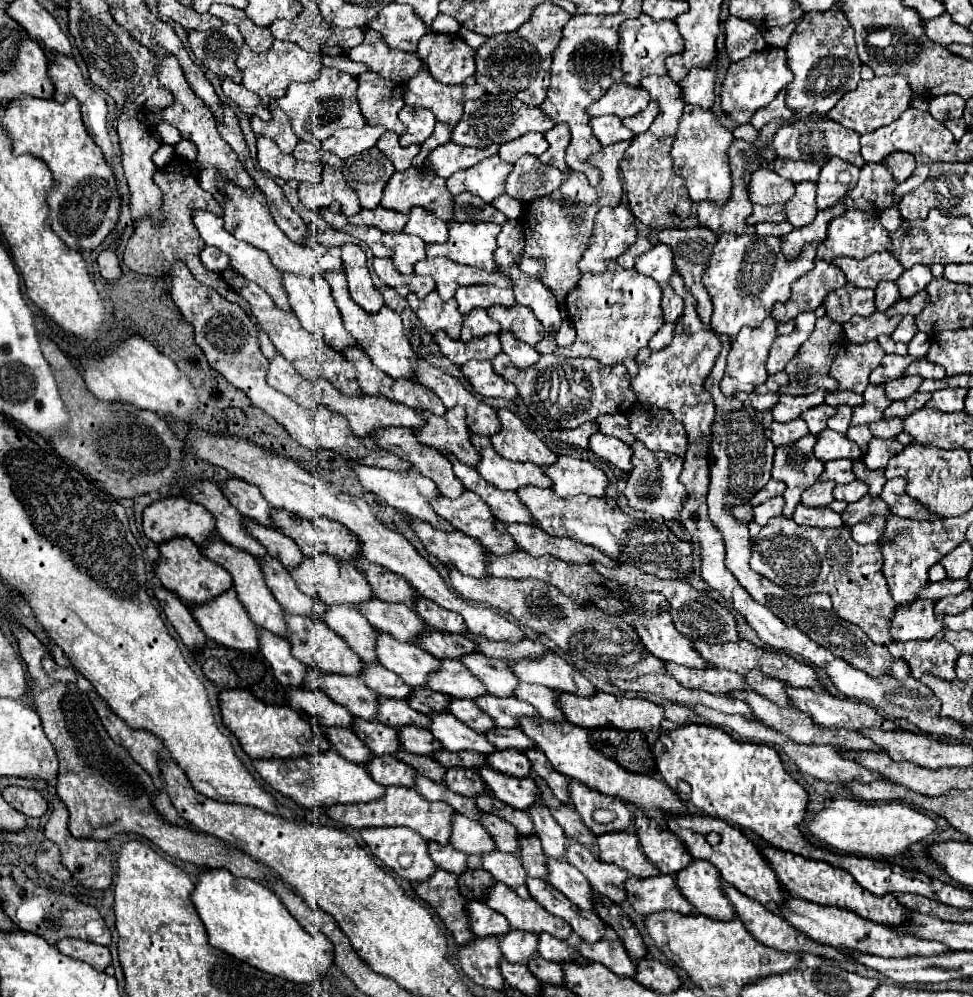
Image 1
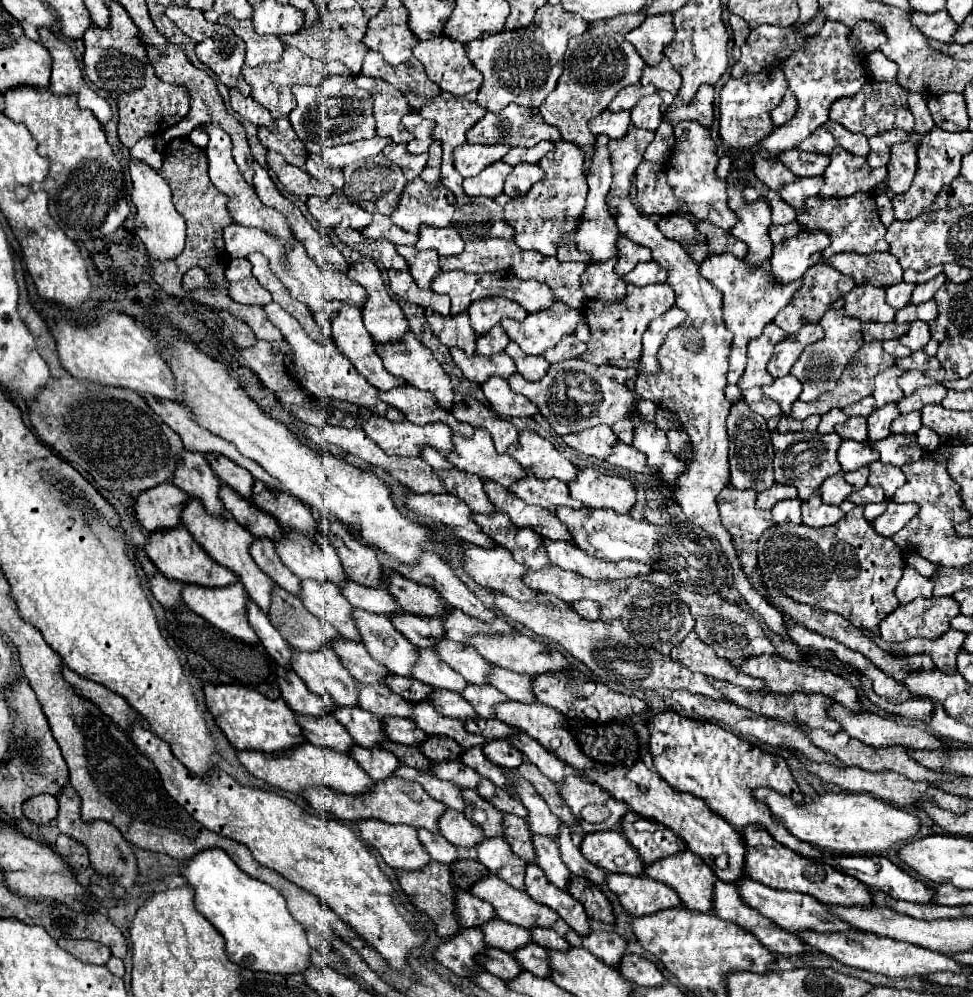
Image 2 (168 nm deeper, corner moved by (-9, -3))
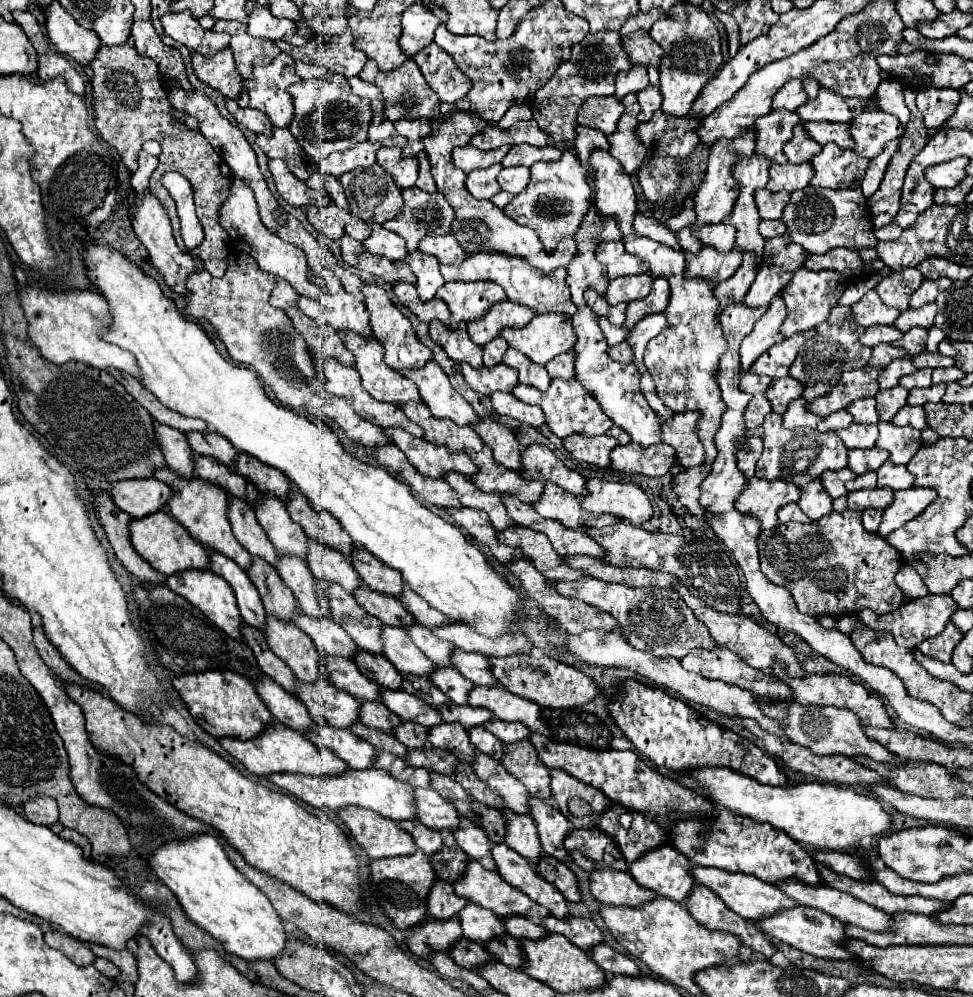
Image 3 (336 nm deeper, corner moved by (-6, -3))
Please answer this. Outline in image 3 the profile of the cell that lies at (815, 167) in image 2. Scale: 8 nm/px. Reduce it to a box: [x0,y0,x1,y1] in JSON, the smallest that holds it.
[784,124,822,164]

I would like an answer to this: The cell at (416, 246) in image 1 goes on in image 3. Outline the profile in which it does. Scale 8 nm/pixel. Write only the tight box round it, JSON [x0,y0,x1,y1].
[404,250,444,302]

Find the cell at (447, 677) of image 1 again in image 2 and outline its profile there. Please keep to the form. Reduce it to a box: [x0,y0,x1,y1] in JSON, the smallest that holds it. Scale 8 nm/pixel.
[413,650,469,692]

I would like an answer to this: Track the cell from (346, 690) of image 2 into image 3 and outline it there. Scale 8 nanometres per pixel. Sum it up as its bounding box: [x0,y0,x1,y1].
[266,614,328,682]

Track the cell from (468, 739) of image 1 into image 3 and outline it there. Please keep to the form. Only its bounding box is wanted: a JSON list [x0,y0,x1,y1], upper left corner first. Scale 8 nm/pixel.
[380,688,442,728]

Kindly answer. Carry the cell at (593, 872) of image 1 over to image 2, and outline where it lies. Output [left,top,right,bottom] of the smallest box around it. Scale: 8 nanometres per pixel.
[559,826,607,884]

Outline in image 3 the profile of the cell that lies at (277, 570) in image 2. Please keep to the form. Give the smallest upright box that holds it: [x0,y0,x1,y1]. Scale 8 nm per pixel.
[228,498,276,564]

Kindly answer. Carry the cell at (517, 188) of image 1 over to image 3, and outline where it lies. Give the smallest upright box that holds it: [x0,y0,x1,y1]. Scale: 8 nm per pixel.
[498,168,530,194]

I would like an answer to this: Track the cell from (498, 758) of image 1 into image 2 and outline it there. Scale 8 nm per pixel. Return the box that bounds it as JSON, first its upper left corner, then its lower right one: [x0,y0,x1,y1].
[483,740,525,770]

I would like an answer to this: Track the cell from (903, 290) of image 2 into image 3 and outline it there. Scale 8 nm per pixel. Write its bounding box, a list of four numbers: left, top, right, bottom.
[876,268,924,310]

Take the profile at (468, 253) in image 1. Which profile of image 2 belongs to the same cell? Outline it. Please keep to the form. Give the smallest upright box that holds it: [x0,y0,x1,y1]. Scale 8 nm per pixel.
[439,238,585,310]

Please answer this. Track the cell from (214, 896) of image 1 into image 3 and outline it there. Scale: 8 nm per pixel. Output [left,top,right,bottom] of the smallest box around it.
[148,834,284,960]

